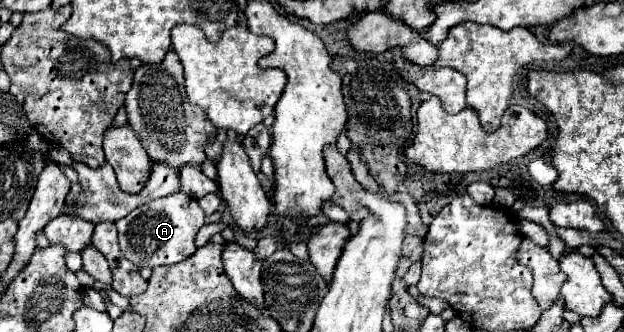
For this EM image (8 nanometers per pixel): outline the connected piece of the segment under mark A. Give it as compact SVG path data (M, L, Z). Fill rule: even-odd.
M176 192L172 196L160 198L152 204L140 206L130 212L126 218L118 220L118 242L120 252L138 268L154 268L154 266L169 266L182 262L196 252L194 236L204 226L204 212L198 204L190 204L192 198Z

